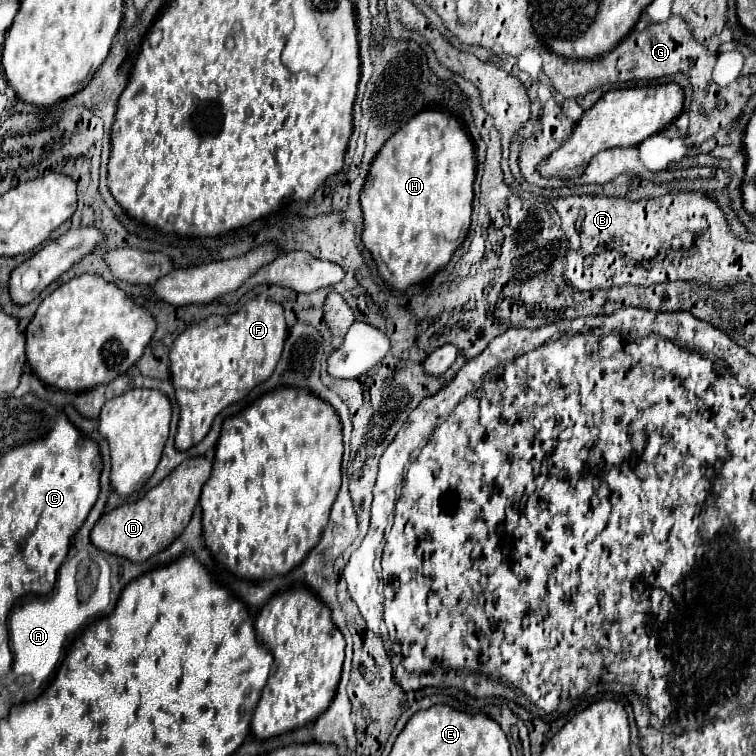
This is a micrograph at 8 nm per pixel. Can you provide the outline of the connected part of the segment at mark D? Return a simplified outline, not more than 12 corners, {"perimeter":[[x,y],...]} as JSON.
{"perimeter":[[186,459],[104,513],[92,545],[134,563],[188,525],[210,471]]}

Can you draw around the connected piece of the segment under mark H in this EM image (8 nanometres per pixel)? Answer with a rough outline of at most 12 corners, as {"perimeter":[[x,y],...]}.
{"perimeter":[[448,111],[384,143],[360,203],[380,277],[440,271],[470,227],[476,151]]}

